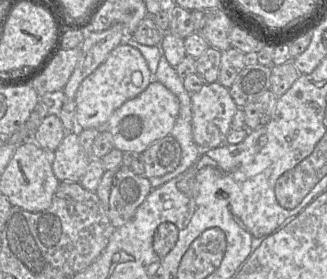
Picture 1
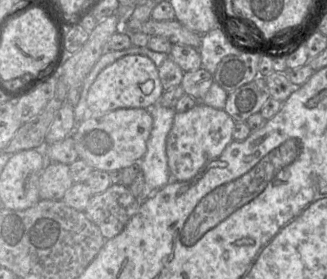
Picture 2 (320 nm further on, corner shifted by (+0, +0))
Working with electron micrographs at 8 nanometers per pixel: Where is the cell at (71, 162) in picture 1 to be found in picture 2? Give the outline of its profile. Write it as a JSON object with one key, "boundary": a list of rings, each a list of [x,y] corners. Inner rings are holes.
{"boundary":[[[48,162],[39,178],[39,197],[41,200],[61,200],[73,184],[69,165]]]}

